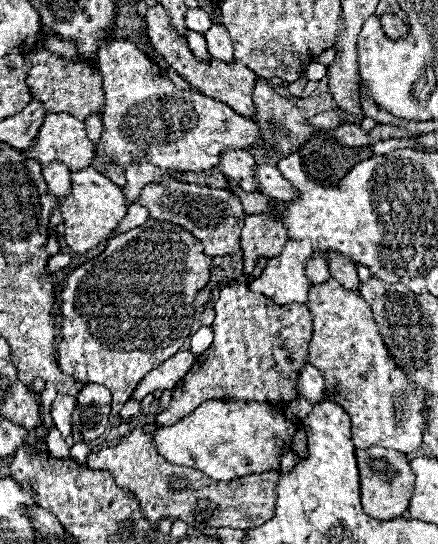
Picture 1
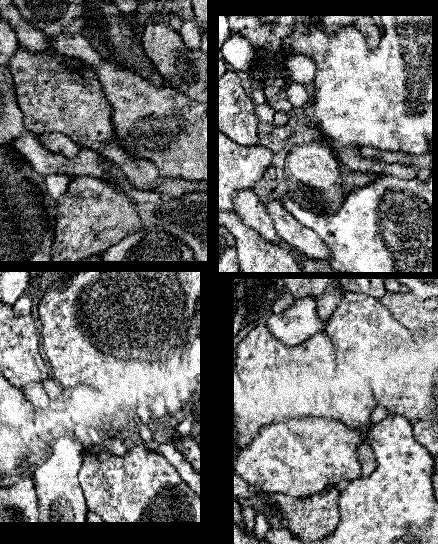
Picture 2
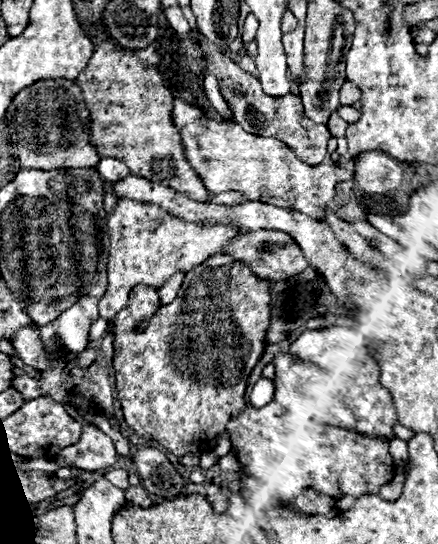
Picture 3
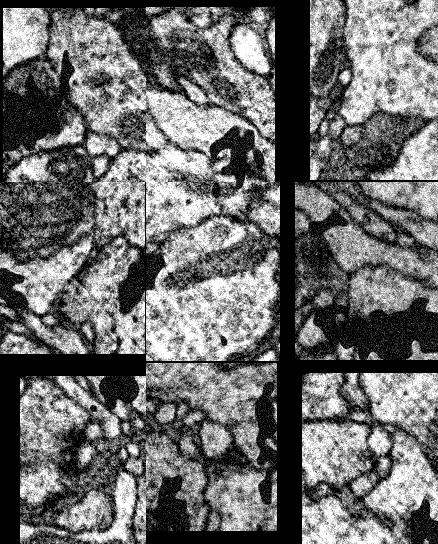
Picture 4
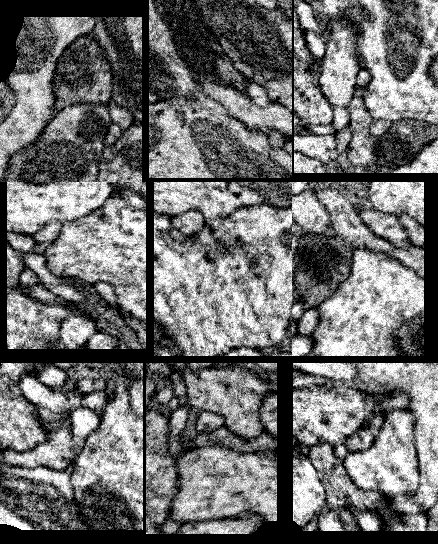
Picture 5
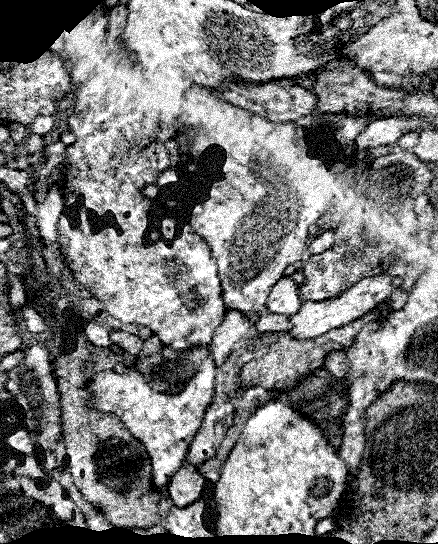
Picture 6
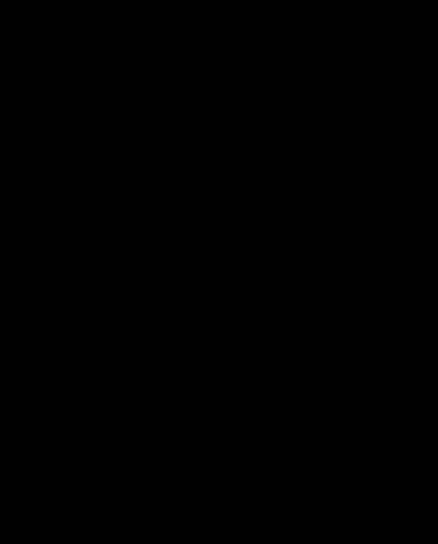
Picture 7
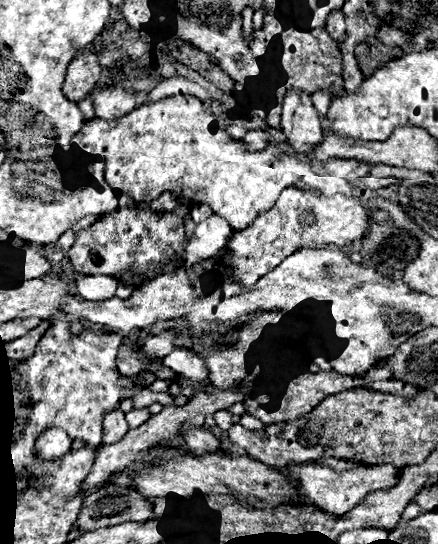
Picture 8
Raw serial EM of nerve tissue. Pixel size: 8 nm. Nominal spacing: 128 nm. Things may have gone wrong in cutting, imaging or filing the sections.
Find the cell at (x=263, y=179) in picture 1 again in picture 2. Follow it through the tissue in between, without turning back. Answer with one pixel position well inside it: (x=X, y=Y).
(x=304, y=240)

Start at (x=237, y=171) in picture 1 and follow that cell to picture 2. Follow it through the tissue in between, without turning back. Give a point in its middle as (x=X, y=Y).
(x=252, y=208)

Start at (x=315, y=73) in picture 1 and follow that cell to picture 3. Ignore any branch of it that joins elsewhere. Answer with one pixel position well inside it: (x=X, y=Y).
(x=350, y=115)

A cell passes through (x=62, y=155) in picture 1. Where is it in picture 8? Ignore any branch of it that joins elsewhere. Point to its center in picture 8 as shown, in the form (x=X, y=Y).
(x=110, y=103)

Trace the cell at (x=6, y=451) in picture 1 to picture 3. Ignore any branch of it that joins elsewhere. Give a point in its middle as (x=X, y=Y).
(x=97, y=450)

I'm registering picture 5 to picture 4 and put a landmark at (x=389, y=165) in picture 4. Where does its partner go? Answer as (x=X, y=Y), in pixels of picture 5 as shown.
(x=403, y=168)

